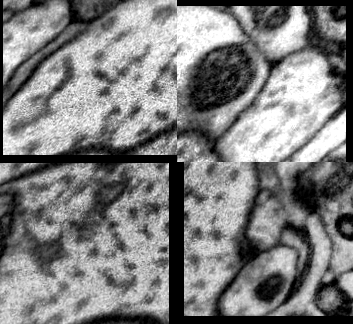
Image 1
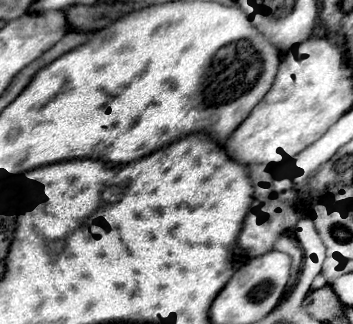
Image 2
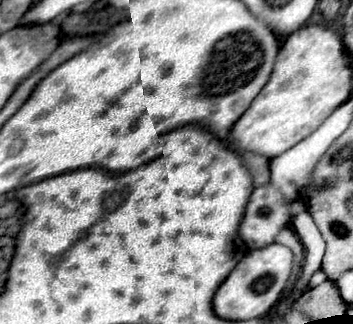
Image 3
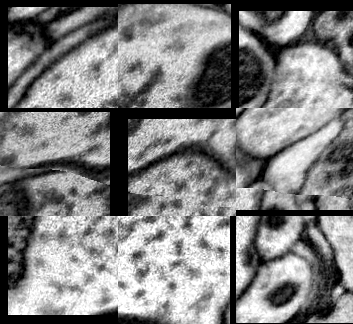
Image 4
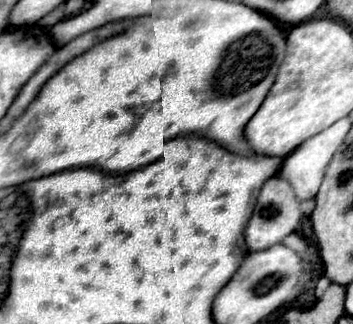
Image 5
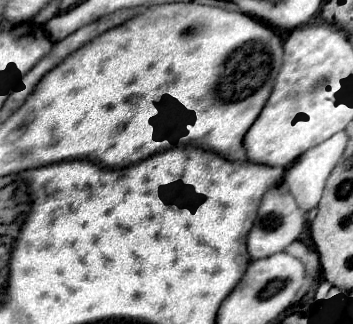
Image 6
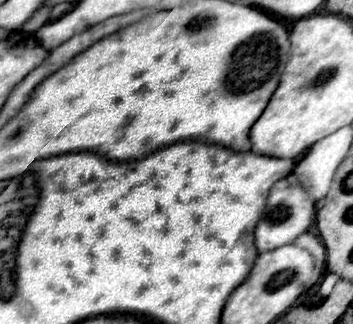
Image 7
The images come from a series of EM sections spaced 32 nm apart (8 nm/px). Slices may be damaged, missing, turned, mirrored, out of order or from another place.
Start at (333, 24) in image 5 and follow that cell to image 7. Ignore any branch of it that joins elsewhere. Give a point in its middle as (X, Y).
(325, 85)

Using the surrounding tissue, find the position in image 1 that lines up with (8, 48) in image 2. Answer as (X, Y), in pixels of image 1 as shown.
(11, 41)

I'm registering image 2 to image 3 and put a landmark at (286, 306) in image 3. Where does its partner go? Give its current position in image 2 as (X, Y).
(285, 312)

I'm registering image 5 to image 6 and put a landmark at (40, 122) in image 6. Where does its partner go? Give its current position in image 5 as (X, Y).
(45, 130)

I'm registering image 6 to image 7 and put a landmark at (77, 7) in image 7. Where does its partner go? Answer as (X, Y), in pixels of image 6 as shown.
(83, 0)

